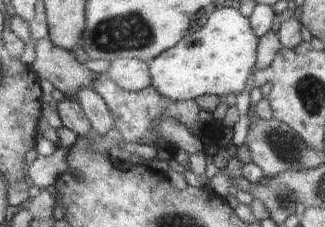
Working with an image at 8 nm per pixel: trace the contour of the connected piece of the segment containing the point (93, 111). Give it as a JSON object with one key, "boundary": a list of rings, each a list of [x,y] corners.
{"boundary":[[[82,87],[82,89],[78,89],[75,98],[91,122],[93,134],[106,135],[115,127],[110,108],[94,88]]]}

